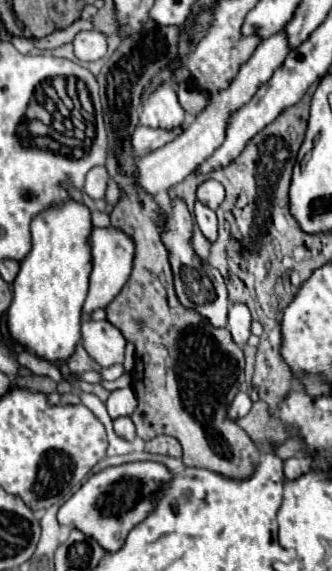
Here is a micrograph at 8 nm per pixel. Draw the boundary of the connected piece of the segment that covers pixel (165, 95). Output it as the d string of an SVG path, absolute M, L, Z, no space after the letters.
M162 85L158 87L148 101L142 105L140 113L140 123L148 125L152 129L176 129L182 127L186 121L186 113L178 103L176 89L172 85Z

